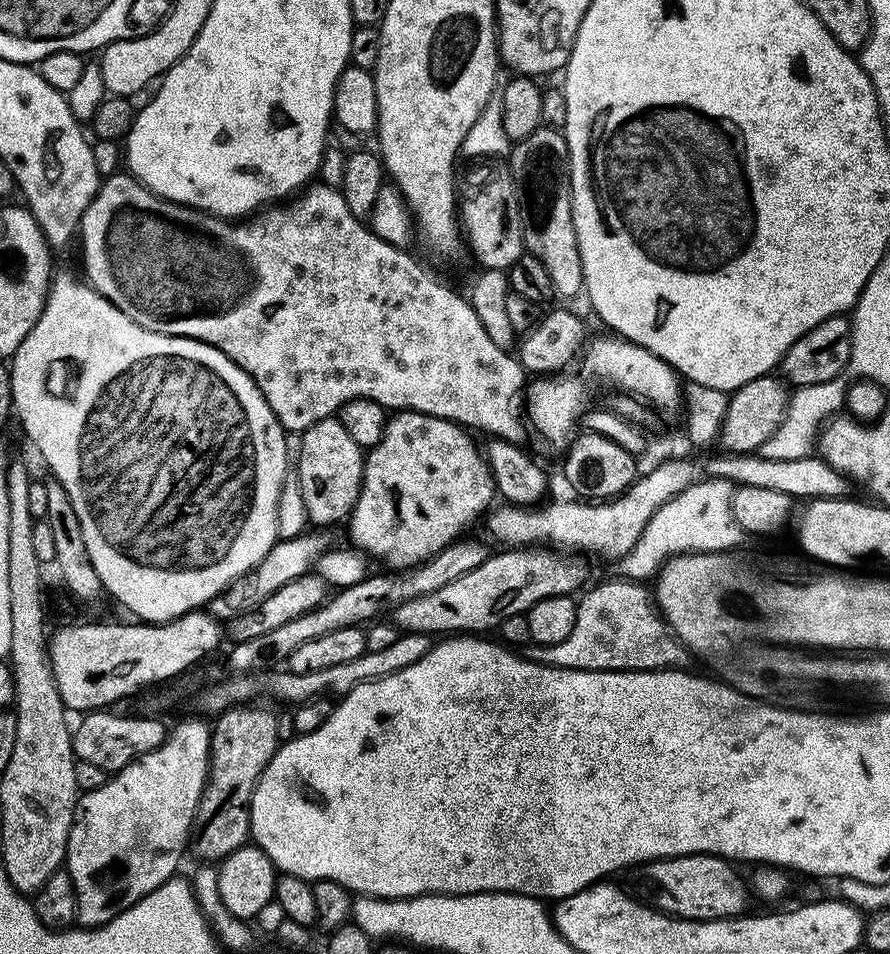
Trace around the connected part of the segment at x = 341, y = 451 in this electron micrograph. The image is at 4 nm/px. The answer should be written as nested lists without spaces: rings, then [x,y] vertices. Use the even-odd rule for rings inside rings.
[[[339,418],[319,420],[302,433],[300,461],[295,461],[294,472],[300,475],[298,491],[304,499],[304,514],[316,524],[336,524],[339,520],[347,521],[352,508],[360,497],[360,483],[364,477],[365,453],[350,438]]]

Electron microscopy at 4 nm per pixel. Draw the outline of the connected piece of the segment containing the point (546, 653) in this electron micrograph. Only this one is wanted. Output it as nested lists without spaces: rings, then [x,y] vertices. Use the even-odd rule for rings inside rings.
[[[615,578],[592,588],[576,605],[574,630],[566,642],[531,649],[531,659],[554,668],[587,672],[654,672],[679,665],[686,649],[672,635],[643,583]]]

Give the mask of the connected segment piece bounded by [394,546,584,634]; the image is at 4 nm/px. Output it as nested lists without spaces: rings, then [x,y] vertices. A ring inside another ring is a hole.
[[[520,546],[515,550],[500,550],[497,554],[489,555],[474,570],[462,574],[462,578],[454,578],[442,590],[434,590],[425,596],[414,598],[402,606],[398,606],[394,613],[394,623],[404,632],[444,632],[440,634],[484,634],[487,628],[499,629],[506,618],[527,613],[542,598],[551,596],[567,596],[575,593],[575,588],[584,580],[584,568],[576,560],[567,560],[559,551],[547,552],[544,546]]]

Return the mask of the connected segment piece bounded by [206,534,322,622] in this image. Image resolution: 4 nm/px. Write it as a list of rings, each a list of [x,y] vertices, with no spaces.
[[[301,534],[293,540],[277,539],[274,547],[266,554],[266,558],[262,558],[262,562],[258,562],[251,572],[237,578],[233,584],[219,592],[213,600],[208,601],[206,605],[208,615],[216,617],[220,622],[231,622],[238,616],[255,611],[264,600],[270,598],[280,587],[286,586],[291,580],[309,573],[315,565],[316,557],[322,551],[322,545],[318,537],[308,535]]]

